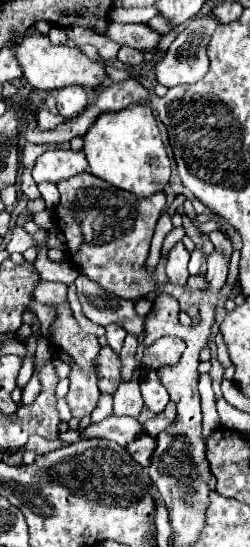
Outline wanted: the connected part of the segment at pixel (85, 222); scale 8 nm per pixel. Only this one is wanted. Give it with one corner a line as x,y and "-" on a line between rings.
88,172
60,180
56,186
60,202
54,210
54,222
66,238
66,258
70,262
74,260
78,272
98,282
104,290
130,302
138,302
156,292
158,282
154,270
148,270
146,260
154,226
166,206
166,196
158,192
156,196
136,200
130,192
120,192

